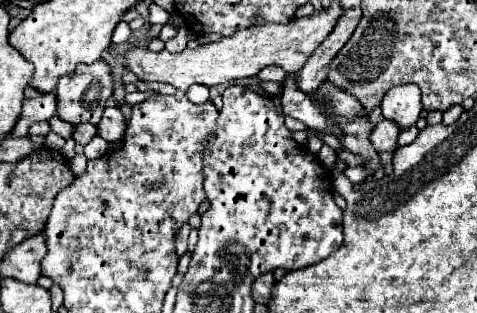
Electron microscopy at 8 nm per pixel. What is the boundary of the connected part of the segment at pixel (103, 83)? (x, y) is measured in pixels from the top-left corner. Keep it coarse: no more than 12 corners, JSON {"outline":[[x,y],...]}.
{"outline":[[78,65],[56,87],[58,117],[98,125],[112,91],[110,65]]}

